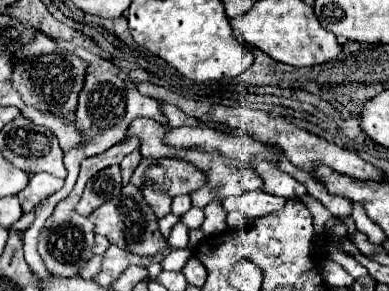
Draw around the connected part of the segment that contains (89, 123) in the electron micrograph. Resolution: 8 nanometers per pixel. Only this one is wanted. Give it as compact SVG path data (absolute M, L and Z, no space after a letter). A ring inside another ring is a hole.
M46 34L46 36L52 38L58 46L66 48L68 52L76 54L78 58L82 58L88 64L86 78L84 78L84 88L82 88L80 98L78 98L76 124L78 124L78 128L82 128L86 132L86 136L90 136L90 140L88 140L88 144L82 144L82 148L74 148L74 152L64 154L64 166L68 170L68 176L66 176L66 184L64 184L62 190L64 190L64 194L70 194L76 180L78 180L82 160L86 160L90 156L96 156L96 154L112 148L114 144L118 144L118 140L122 140L122 132L126 132L126 124L130 124L130 120L134 120L134 116L150 116L152 120L160 120L162 124L166 124L166 118L162 118L158 102L154 98L144 96L138 90L138 86L132 82L132 78L126 72L122 72L118 66L114 66L110 60L94 56L86 48L74 46L66 40L54 38L50 34ZM128 94L130 94L130 102L128 102Z

